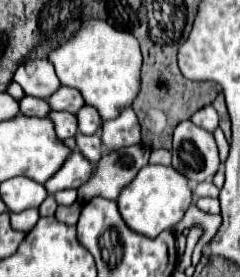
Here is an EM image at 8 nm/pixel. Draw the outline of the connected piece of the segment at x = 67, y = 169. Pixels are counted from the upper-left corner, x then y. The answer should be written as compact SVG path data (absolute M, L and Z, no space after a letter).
M74 149L70 161L66 161L66 165L62 165L62 169L54 177L50 177L50 181L46 181L46 189L50 195L62 189L78 189L80 185L92 179L90 175L94 171L96 167L90 161L86 161L86 157L82 157L78 149Z

